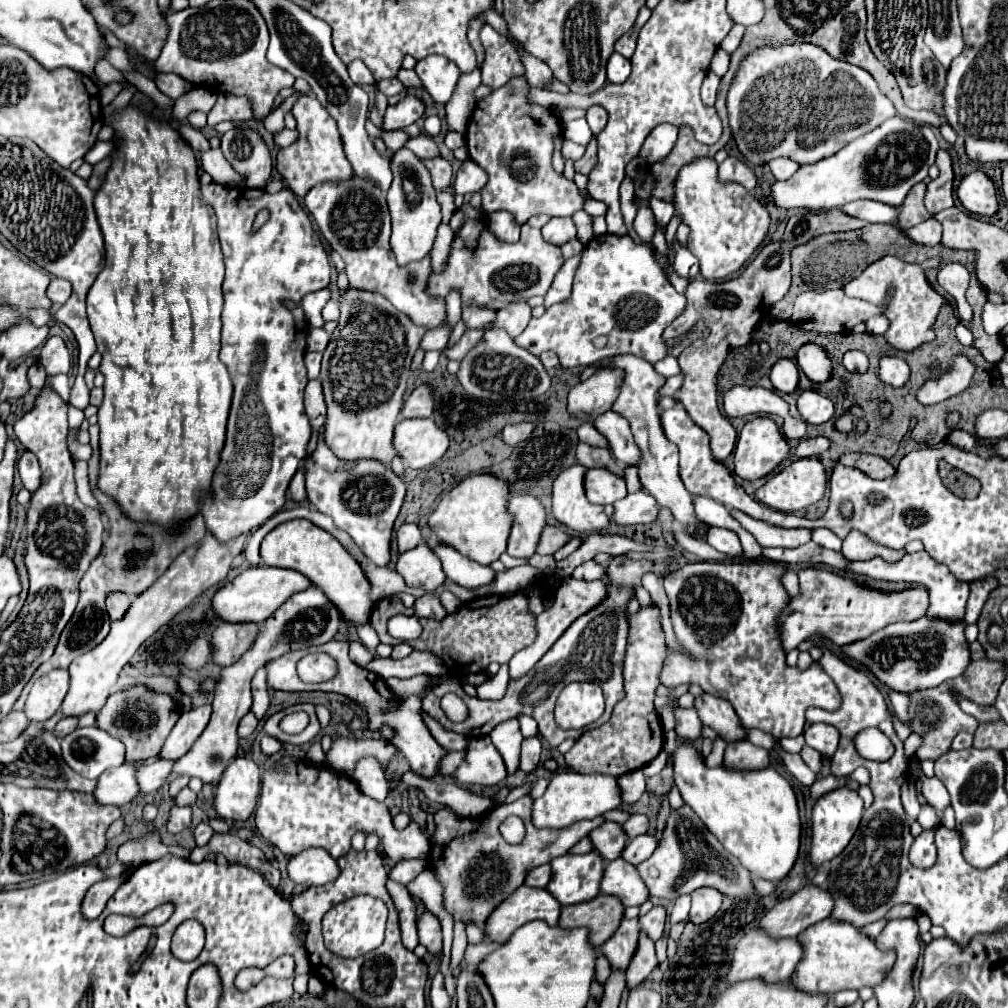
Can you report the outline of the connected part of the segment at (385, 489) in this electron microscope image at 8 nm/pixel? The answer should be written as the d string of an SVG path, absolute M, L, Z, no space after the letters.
M325 426L319 428L317 448L309 458L305 458L303 466L309 502L321 514L331 516L335 526L345 530L375 566L389 566L393 522L401 510L407 490L401 476L397 476L391 466L385 466L379 460L357 460L347 466L341 462L341 458L333 456L331 448L327 446Z

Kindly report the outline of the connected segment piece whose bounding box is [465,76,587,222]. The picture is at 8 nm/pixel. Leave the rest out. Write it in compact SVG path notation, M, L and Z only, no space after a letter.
M513 76L505 86L481 98L467 124L467 152L489 176L483 188L483 208L487 212L509 210L519 222L527 222L533 214L573 216L583 210L585 196L577 184L555 174L551 158L555 140L565 140L561 120L547 106L529 100L529 84L523 76Z

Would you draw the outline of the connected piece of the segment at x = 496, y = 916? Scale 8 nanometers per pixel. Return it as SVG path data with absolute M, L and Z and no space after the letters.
M521 886L487 920L485 934L493 942L505 942L517 928L531 920L545 920L549 926L557 926L559 914L561 904L547 890Z

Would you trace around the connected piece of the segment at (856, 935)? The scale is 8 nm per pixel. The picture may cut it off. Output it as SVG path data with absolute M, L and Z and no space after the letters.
M821 920L813 926L809 926L799 936L805 958L797 966L797 972L791 976L791 982L807 992L829 992L835 994L839 990L861 990L865 986L875 988L885 980L889 970L895 964L895 950L881 950L875 942L875 938L861 932L851 922L841 920Z

